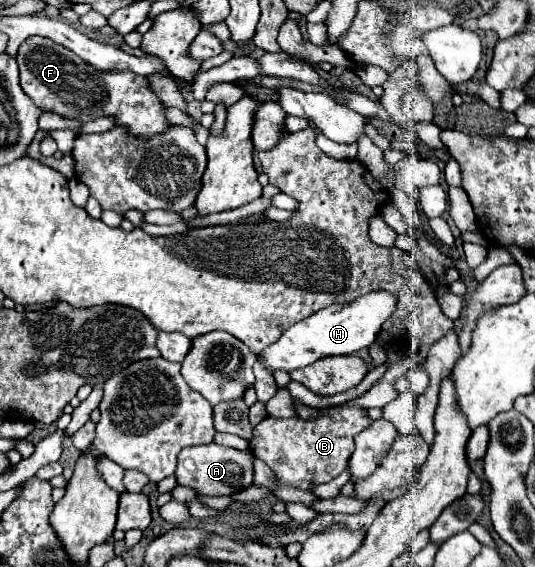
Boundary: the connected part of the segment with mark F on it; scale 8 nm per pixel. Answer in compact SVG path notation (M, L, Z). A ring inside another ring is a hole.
M46 37L26 39L20 45L16 61L20 67L20 87L42 111L50 111L66 119L78 119L82 123L98 117L114 117L118 127L126 127L130 135L140 139L162 135L172 127L164 113L166 107L150 89L148 77L134 75L132 71L100 71L90 67L70 49Z

